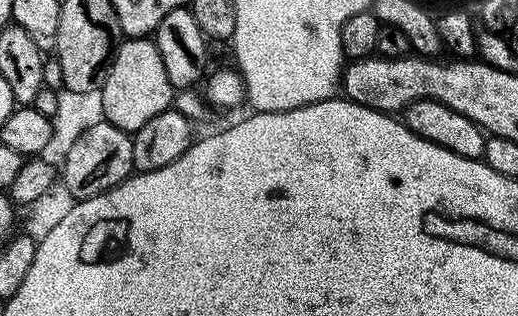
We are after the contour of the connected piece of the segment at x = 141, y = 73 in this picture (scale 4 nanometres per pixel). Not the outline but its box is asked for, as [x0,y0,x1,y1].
[98,38,174,134]

